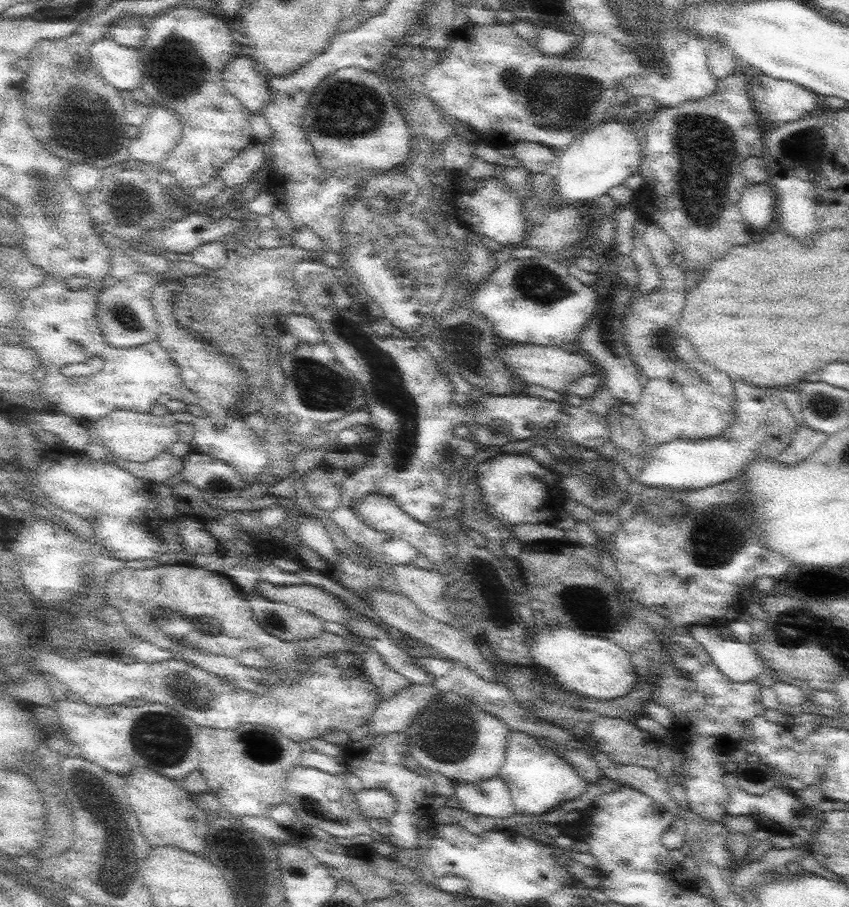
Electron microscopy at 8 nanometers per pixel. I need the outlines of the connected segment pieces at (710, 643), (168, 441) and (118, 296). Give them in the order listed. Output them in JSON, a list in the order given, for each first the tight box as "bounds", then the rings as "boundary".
[{"bounds":[685,625,768,683],"boundary":[[[692,625],[686,628],[685,633],[689,637],[695,638],[695,642],[701,644],[707,653],[713,658],[714,664],[728,677],[732,682],[750,683],[760,676],[768,665],[759,657],[757,650],[753,647],[754,643],[744,643],[734,639],[723,639],[720,634],[715,634],[714,628],[706,625]]]},{"bounds":[84,410,179,462],"boundary":[[[115,410],[98,421],[84,422],[84,428],[88,432],[89,440],[98,438],[113,457],[127,462],[149,462],[154,458],[169,452],[168,449],[179,440],[179,432],[176,417],[171,411],[164,416],[154,416],[150,413],[136,412],[133,410]]]},{"bounds":[97,272,161,349],"boundary":[[[154,272],[138,273],[116,281],[113,286],[103,287],[98,297],[97,321],[105,340],[111,345],[123,349],[158,340],[161,324],[153,307],[151,296],[160,277]]]}]

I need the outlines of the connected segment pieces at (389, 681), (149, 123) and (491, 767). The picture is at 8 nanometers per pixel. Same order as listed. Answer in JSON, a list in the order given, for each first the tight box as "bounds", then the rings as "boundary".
[{"bounds":[324,621,412,701],"boundary":[[[325,621],[324,630],[344,636],[344,638],[350,640],[350,643],[352,643],[352,650],[361,652],[363,667],[369,674],[374,686],[376,686],[379,697],[383,698],[384,701],[392,698],[392,696],[400,692],[404,687],[412,684],[411,680],[408,680],[403,674],[396,672],[393,667],[382,658],[382,655],[378,654],[377,650],[374,650],[369,644],[362,642],[355,634],[352,634],[350,630],[346,628],[345,624]]]},{"bounds":[131,106,182,167],"boundary":[[[156,106],[141,124],[138,136],[131,140],[131,158],[161,167],[170,151],[180,142],[182,131],[182,121],[175,110]]]},{"bounds":[405,691,511,783],"boundary":[[[439,691],[439,699],[418,714],[405,730],[409,736],[409,752],[425,768],[438,772],[453,782],[479,783],[498,776],[504,766],[511,730],[507,723],[458,691]]]}]

